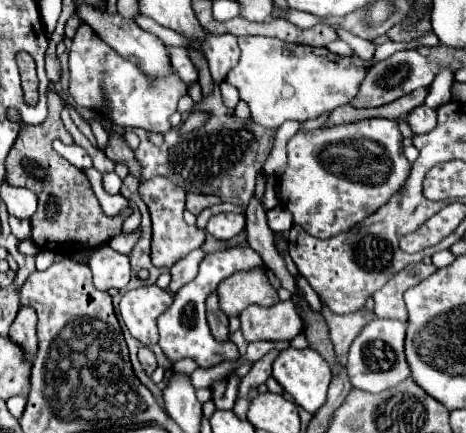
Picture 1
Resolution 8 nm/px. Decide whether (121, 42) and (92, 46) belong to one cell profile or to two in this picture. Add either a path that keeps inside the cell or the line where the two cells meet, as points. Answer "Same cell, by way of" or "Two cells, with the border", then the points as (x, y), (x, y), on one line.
Two cells, with the border (81, 22), (93, 28), (94, 32), (97, 32), (98, 36), (101, 36), (101, 39), (110, 48), (118, 52), (122, 58), (133, 62), (145, 74)

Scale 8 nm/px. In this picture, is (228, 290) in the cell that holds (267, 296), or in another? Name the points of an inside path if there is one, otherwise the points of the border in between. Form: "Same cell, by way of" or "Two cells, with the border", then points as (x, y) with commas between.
Same cell, by way of (247, 291)

